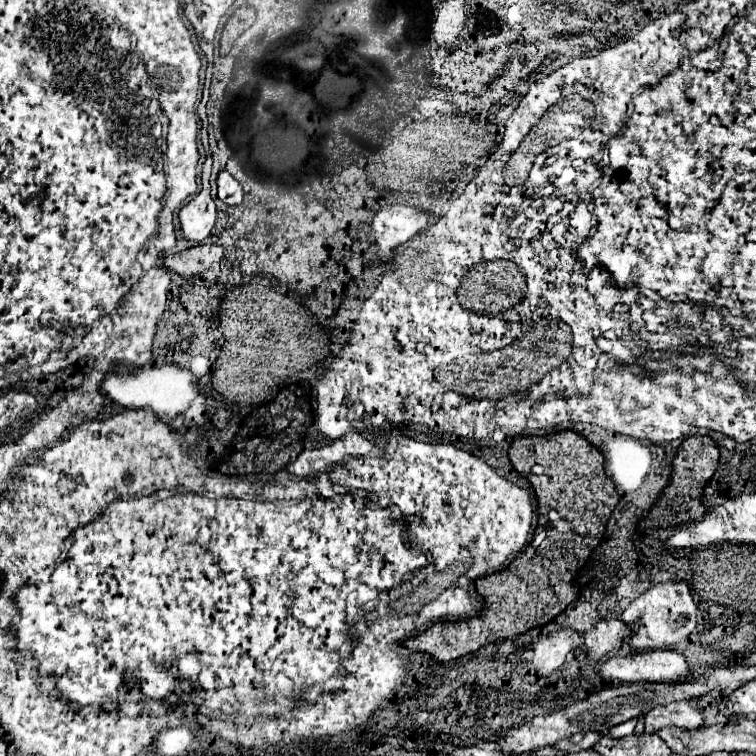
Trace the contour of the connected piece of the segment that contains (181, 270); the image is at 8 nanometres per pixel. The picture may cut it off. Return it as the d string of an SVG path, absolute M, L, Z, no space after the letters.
M197 244L183 252L171 254L165 258L165 266L177 272L183 278L191 278L203 270L207 270L213 262L223 258L223 248L215 244Z

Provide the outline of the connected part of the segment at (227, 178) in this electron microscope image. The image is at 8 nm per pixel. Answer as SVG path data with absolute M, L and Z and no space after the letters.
M221 170L219 178L217 178L217 196L225 204L237 206L243 200L243 188L241 188L241 184L229 172Z

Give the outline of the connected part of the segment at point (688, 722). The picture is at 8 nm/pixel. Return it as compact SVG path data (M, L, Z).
M689 700L671 702L667 706L655 706L645 714L645 732L655 734L661 726L679 726L687 730L697 730L703 726L703 712L695 708Z

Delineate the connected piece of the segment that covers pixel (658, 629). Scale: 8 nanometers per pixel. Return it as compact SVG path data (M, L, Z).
M661 582L651 586L649 590L645 590L641 596L637 596L625 610L623 610L623 620L627 624L639 622L639 628L633 632L629 644L635 650L667 650L671 646L675 646L677 642L685 640L693 628L695 628L695 620L697 620L697 606L695 600L691 596L691 590L687 586L687 582Z

